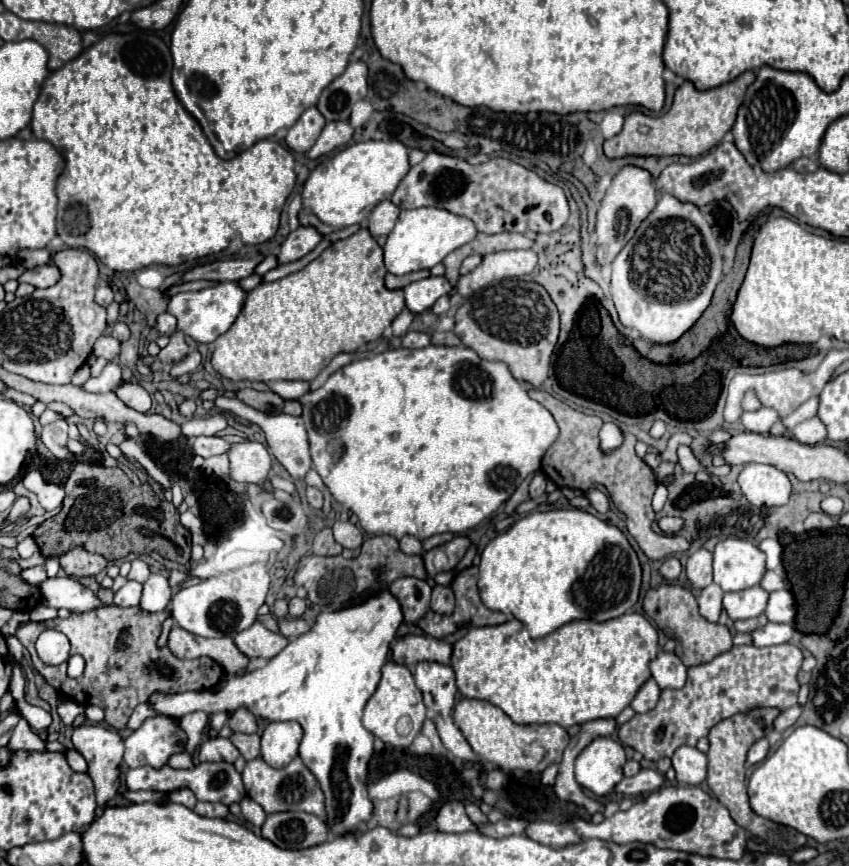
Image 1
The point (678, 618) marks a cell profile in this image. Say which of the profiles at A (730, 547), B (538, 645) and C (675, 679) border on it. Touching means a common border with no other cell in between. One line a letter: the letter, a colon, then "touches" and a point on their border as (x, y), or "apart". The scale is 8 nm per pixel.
A: apart
B: touches (651, 620)
C: touches (680, 660)

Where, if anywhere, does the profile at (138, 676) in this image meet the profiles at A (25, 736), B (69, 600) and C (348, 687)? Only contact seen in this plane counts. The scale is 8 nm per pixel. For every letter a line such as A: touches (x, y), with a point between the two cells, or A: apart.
A: apart
B: touches (88, 611)
C: touches (178, 692)

